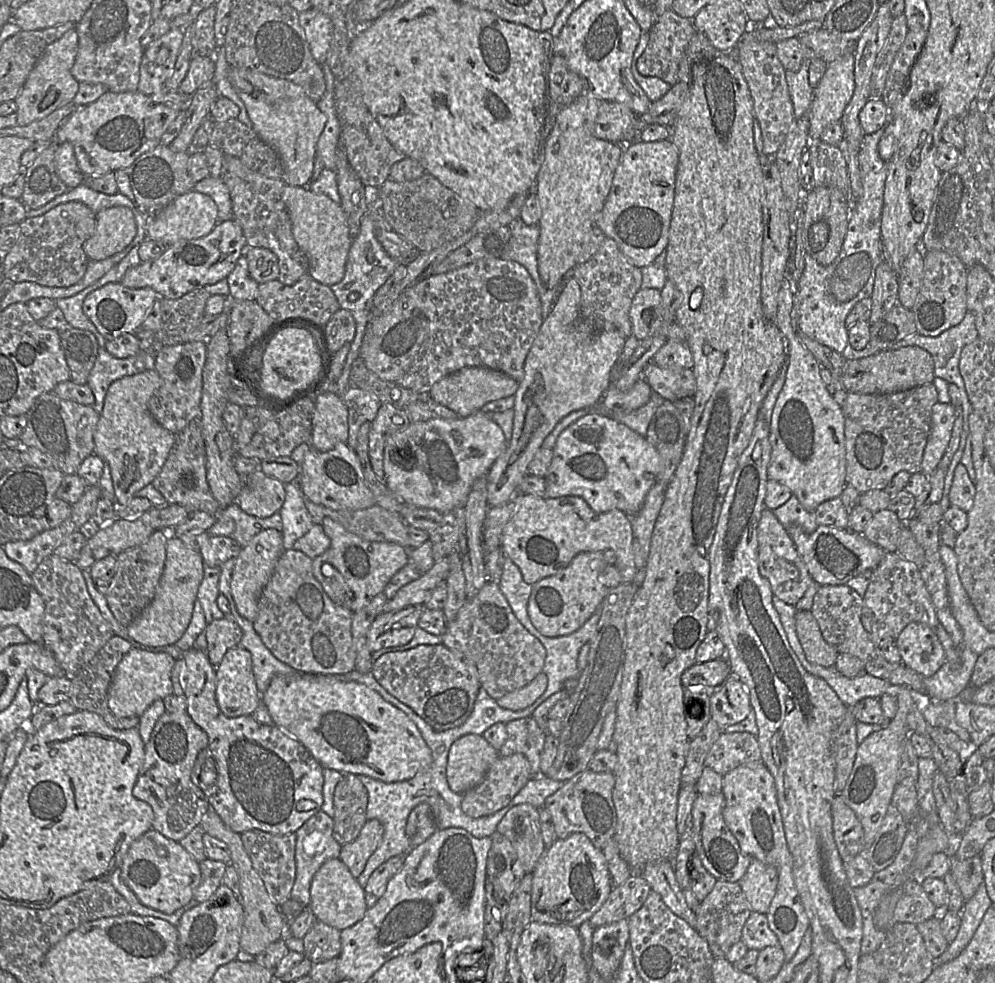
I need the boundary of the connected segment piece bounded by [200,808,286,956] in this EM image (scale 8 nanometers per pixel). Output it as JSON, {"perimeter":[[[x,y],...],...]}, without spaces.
{"perimeter":[[[209,808],[203,816],[200,826],[206,834],[224,842],[229,849],[230,865],[236,869],[239,876],[241,904],[244,910],[240,950],[257,956],[270,944],[284,937],[286,920],[280,912],[279,906],[270,898],[257,871],[253,868],[251,859],[244,848],[241,834],[232,831],[212,808]]]}

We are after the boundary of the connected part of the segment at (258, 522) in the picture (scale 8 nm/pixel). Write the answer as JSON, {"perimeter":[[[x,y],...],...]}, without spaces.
{"perimeter":[[[232,503],[214,516],[216,521],[207,532],[231,538],[242,548],[263,530],[273,528],[282,532],[282,518],[279,513],[258,518],[245,513],[237,503]]]}

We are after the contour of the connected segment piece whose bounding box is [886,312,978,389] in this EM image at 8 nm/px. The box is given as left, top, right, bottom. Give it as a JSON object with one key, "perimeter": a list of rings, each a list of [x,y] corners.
{"perimeter":[[[967,312],[958,325],[947,329],[938,336],[924,336],[916,333],[886,349],[895,350],[906,346],[918,346],[926,350],[934,360],[935,377],[942,378],[948,383],[954,383],[959,389],[965,389],[959,371],[960,356],[963,348],[977,338],[975,316]]]}

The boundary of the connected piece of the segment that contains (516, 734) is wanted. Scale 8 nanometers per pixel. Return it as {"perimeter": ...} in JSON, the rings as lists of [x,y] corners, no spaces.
{"perimeter":[[[532,716],[507,723],[506,730],[507,738],[498,751],[498,756],[521,753],[530,764],[532,777],[538,775],[547,733],[539,727]]]}

